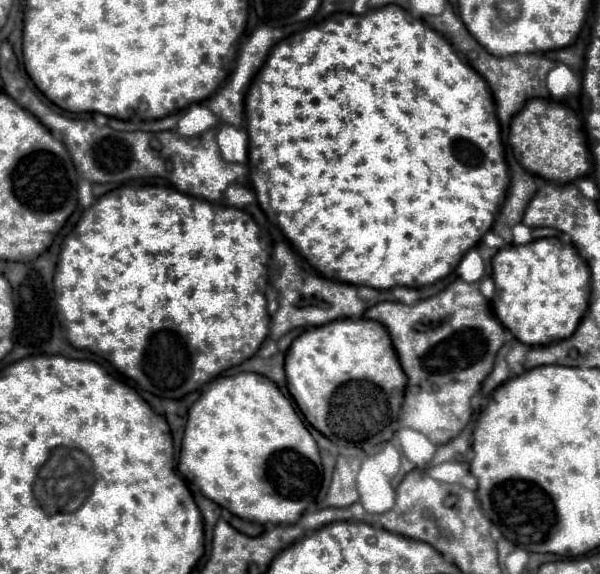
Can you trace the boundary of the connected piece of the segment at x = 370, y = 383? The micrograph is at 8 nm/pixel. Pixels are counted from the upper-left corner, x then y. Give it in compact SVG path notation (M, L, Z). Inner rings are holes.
M343 318L305 330L285 356L287 390L307 422L333 444L363 448L367 440L393 430L407 386L389 332L367 318Z

